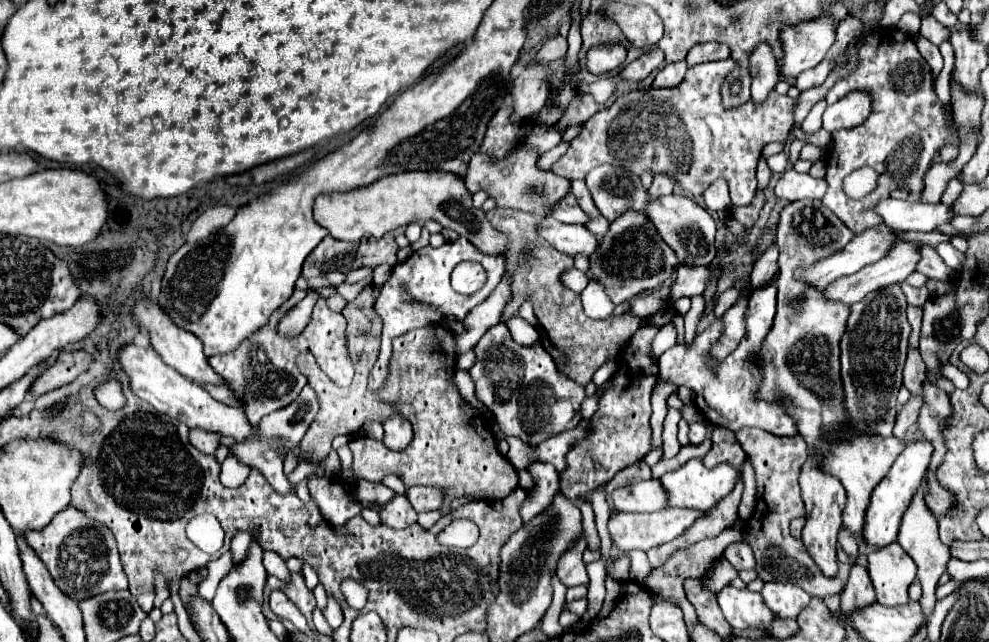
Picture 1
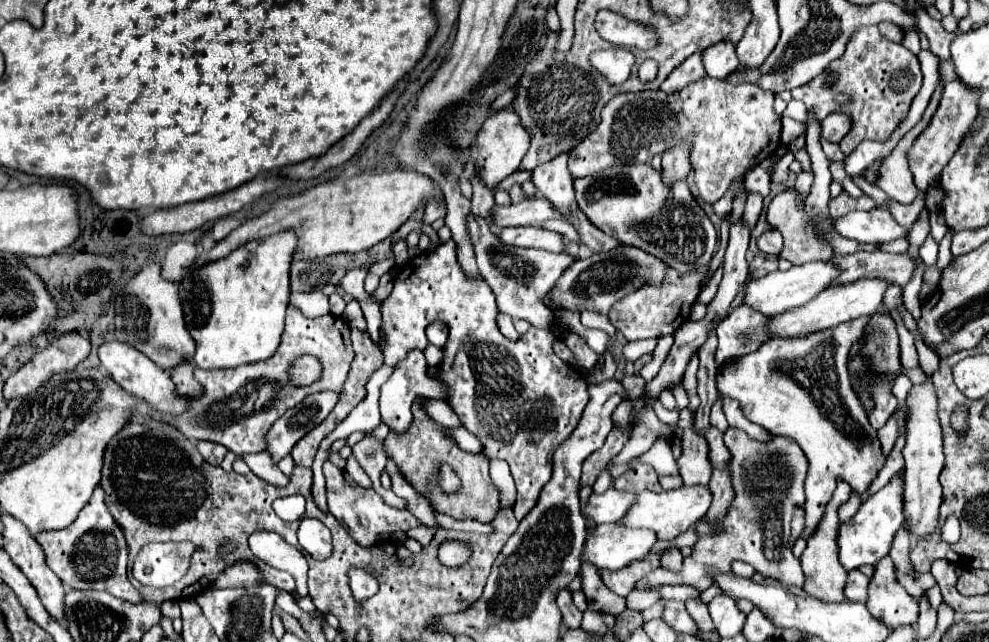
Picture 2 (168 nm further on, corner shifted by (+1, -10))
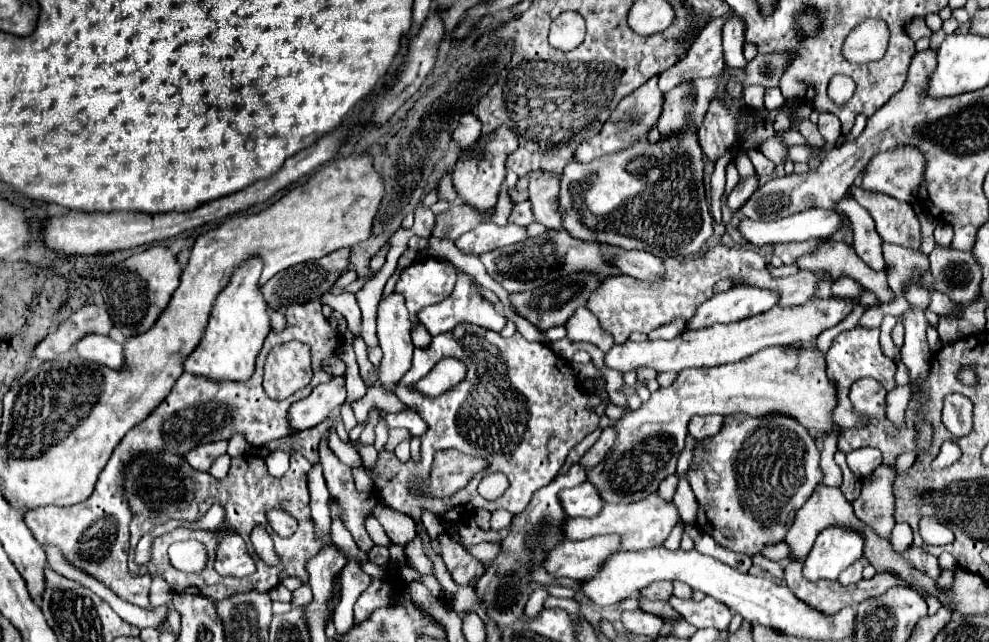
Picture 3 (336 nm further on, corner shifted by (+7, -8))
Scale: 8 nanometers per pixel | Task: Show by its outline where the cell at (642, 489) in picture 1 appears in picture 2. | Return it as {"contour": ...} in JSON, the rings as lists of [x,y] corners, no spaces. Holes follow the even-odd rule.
{"contour":[[[609,487],[605,493],[593,493],[583,509],[583,515],[591,519],[593,523],[615,523],[625,513],[627,507],[631,507],[635,495],[623,495],[621,491],[615,491],[615,487]]]}

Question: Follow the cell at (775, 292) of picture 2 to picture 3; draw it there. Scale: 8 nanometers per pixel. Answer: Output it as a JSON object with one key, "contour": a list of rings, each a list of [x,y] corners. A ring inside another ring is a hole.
{"contour":[[[737,285],[725,293],[719,293],[705,301],[689,323],[691,331],[715,325],[743,321],[745,317],[759,315],[779,303],[777,291],[761,289],[755,285]]]}

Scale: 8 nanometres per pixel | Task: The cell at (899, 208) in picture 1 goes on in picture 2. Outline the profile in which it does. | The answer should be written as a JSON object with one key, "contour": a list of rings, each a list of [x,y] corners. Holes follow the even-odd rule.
{"contour":[[[881,207],[869,211],[851,211],[839,219],[833,219],[833,229],[841,237],[855,239],[859,243],[883,243],[907,235],[891,213]]]}

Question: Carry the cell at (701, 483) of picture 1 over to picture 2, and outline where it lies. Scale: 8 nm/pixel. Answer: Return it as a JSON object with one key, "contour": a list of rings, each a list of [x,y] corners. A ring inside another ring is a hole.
{"contour":[[[695,485],[695,487],[679,487],[675,491],[661,491],[661,493],[651,493],[651,491],[643,491],[637,495],[635,503],[631,505],[631,509],[625,513],[625,517],[621,521],[617,521],[619,525],[625,527],[647,527],[653,529],[657,533],[659,541],[671,541],[677,535],[685,533],[695,521],[699,521],[709,505],[711,505],[711,491],[703,485]]]}

